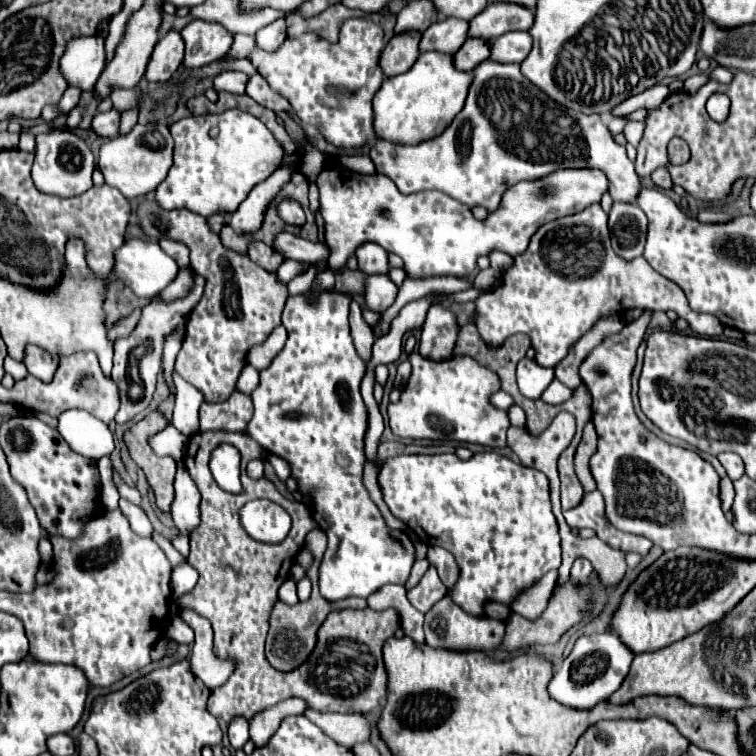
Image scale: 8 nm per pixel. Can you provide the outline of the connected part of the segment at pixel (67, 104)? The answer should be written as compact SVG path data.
M68 88L66 92L64 92L64 98L60 100L60 110L64 112L64 114L68 114L68 110L72 110L72 106L76 106L78 104L78 100L80 100L80 94L82 94L82 90L80 88Z

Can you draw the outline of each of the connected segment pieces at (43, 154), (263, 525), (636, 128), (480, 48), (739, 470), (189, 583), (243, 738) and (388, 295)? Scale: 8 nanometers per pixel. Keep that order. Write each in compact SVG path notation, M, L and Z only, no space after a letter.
M54 128L46 134L36 136L36 158L32 166L32 180L38 190L54 194L60 198L72 198L84 194L92 188L92 172L96 168L96 158L84 138L74 130Z
M252 500L242 510L242 526L258 542L282 542L290 528L290 516L276 502Z
M630 122L630 124L624 128L624 134L626 134L626 140L628 140L632 146L638 146L638 142L640 142L642 136L644 136L644 122Z
M468 38L468 42L456 52L456 66L460 70L474 70L480 62L490 58L490 42L482 38Z
M726 452L726 454L720 454L718 456L722 460L722 464L726 466L726 472L730 476L730 480L738 480L742 474L744 474L744 464L742 464L742 458L734 452Z
M184 560L182 564L178 564L172 572L172 590L174 590L174 596L182 596L186 594L188 590L192 590L198 582L198 570L188 562Z
M244 716L240 718L234 718L230 722L230 728L228 728L228 738L230 738L230 744L232 748L242 748L246 742L248 742L248 720Z
M386 274L368 276L364 296L366 296L366 304L370 310L374 312L388 310L394 304L396 294L398 294L398 286Z

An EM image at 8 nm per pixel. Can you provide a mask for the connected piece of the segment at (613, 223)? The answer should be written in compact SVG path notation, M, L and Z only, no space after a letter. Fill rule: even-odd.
M614 202L610 210L610 238L616 254L622 258L642 256L646 244L646 214L628 202Z

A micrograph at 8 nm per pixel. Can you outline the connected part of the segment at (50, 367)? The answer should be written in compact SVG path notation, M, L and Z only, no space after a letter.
M28 348L28 354L24 358L24 364L28 368L28 372L36 378L40 378L42 382L50 382L56 368L58 368L58 358L48 354L46 350L40 348Z

